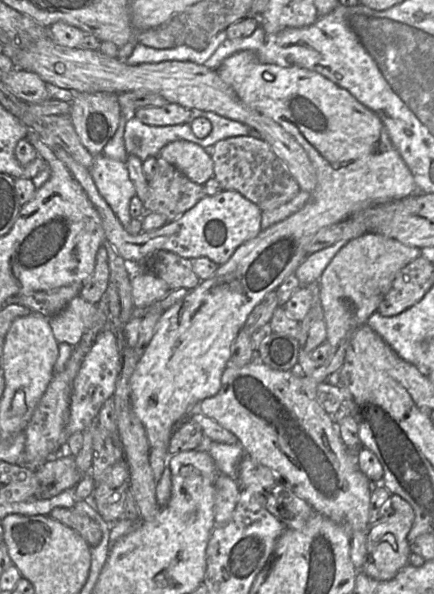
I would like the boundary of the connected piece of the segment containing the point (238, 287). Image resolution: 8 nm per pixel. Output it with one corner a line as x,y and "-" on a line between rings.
249,50
239,51
228,58
226,58
220,67
216,70
221,77
221,79
230,85
236,92
239,99
248,107
253,108
260,113
268,116
279,125
281,125
288,133
290,133
297,142
306,151
309,159
311,160
317,176
317,183
314,191
308,202
304,205
302,209
296,213
290,215
286,219
272,225
271,227
262,230
259,235
238,247
229,260
223,265
219,266
217,271
208,278
207,280
202,280
199,284
189,290
187,294
173,306
165,310
156,325
155,333
150,341
149,345
143,352
137,366
131,376
130,380
130,399
132,411
139,418
143,424
146,436
149,444
149,462
153,473
154,480
158,482
164,472
166,465
166,458
168,456
168,446
171,433
174,428
187,416
190,410
194,410
198,404
205,398
212,397
216,395
221,388
221,377
228,366
228,362
231,357
232,344
243,328
249,314
254,309
254,307
259,304
262,299
271,291
276,290
284,279
290,274
295,273
295,270
301,264
301,262
308,256
306,252
306,245
309,243
311,238
322,228
338,224
345,221
346,219
352,217
354,214
362,211
368,207
386,204
388,202
399,200
405,198
417,191
417,187
413,178
413,175
406,163
398,153
398,151
393,146
387,130
383,125
381,119
376,113
370,110
368,107
359,102
350,92
346,89
339,87
337,84
324,77
323,75
308,70
306,68
298,66
282,67
275,64
262,63
257,55

